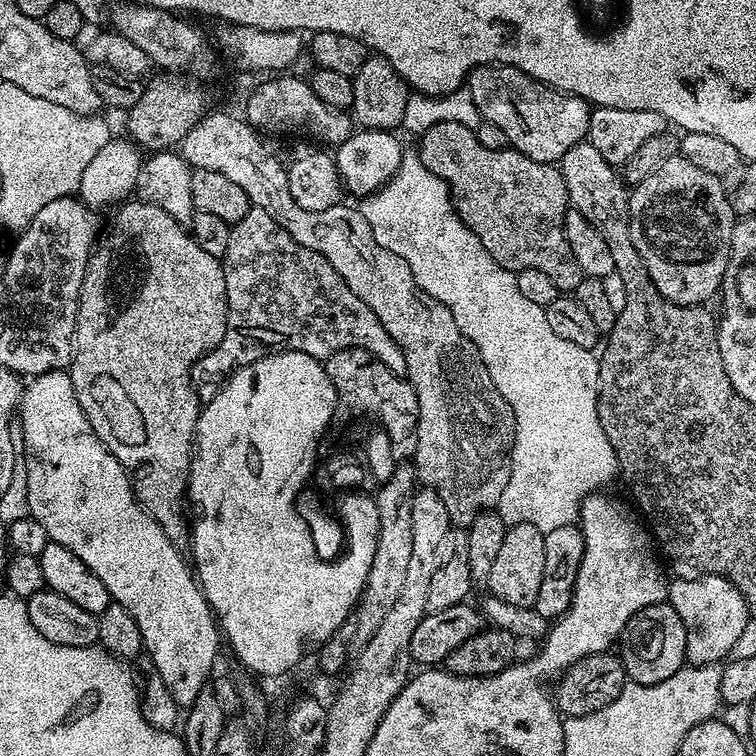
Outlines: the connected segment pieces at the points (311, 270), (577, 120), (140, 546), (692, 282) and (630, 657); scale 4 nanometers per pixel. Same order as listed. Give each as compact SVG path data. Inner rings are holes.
M249 207L246 218L231 225L230 246L226 246L223 258L224 277L226 278L226 298L228 299L228 325L222 342L213 352L207 352L197 364L192 367L192 379L198 385L198 395L201 401L207 402L218 391L218 379L227 378L238 368L253 364L258 358L268 356L272 352L305 352L323 361L333 356L343 348L361 348L369 352L378 362L385 364L394 374L407 377L406 358L402 358L402 350L390 334L386 334L386 326L378 322L374 310L346 286L346 282L330 266L322 254L314 250L306 250L266 210Z
M511 64L473 68L468 74L466 90L474 98L474 106L478 106L481 121L498 126L506 134L509 145L526 154L526 158L534 158L534 162L556 164L570 146L587 137L592 117L588 101L538 82Z
M67 371L31 377L23 389L19 409L18 424L24 427L22 452L29 460L30 514L46 526L51 543L66 546L66 550L78 554L78 558L98 574L113 601L130 610L142 634L143 651L162 674L174 702L179 706L191 706L213 675L212 667L216 664L220 644L222 646L222 633L185 553L173 546L163 526L136 499L128 469L120 465L98 434L94 434L82 406L78 406L78 394L74 394L74 382Z
M679 155L670 158L655 174L638 182L628 198L628 233L638 250L638 258L646 266L646 274L654 282L658 294L675 304L707 305L708 299L721 291L720 283L732 260L732 226L734 213L721 177L698 170Z
M665 602L646 606L638 610L626 622L624 632L618 641L618 655L624 663L627 679L634 684L657 684L666 682L670 674L685 667L686 630L682 618L673 610L672 605Z

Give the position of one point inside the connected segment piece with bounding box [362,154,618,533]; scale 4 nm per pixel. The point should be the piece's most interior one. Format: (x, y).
(561, 455)

